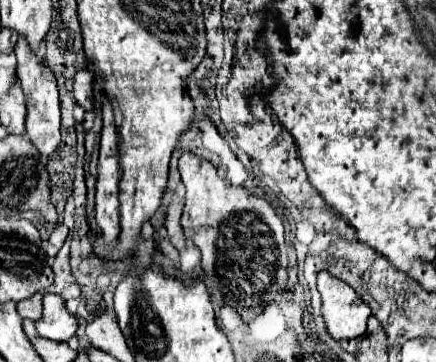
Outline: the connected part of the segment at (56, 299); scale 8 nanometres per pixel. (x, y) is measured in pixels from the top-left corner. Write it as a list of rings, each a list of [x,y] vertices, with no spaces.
[[[47,292],[43,298],[43,318],[37,320],[37,332],[43,338],[69,342],[69,338],[77,332],[77,316],[71,314],[65,306],[65,300],[59,294]]]

